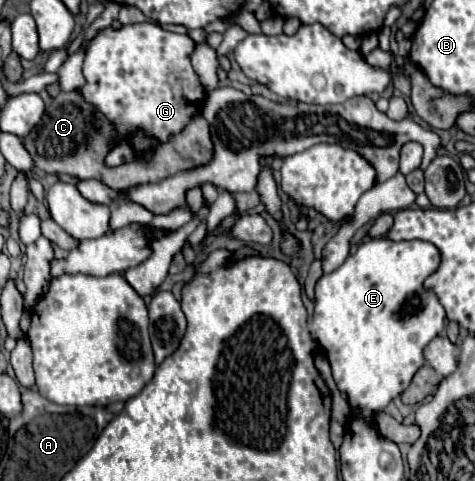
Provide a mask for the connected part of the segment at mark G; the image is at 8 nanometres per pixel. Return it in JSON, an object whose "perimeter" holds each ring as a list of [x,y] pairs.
{"perimeter":[[[151,21],[123,25],[119,31],[105,27],[91,39],[83,61],[85,85],[79,87],[79,93],[113,125],[113,147],[105,155],[107,167],[153,155],[153,149],[145,153],[133,149],[129,139],[139,131],[147,139],[165,143],[171,135],[183,131],[193,117],[201,115],[203,103],[193,103],[191,99],[207,99],[207,93],[191,65],[193,51],[195,41],[189,35],[165,31]]]}

